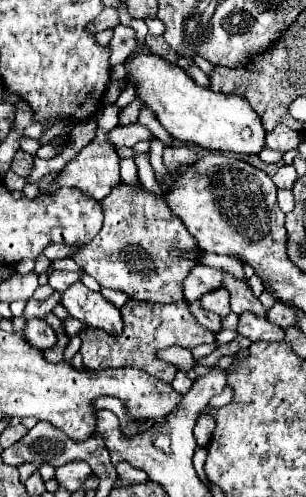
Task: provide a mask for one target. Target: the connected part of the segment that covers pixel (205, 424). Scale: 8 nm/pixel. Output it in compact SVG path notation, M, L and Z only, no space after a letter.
M201 416L195 425L194 436L200 447L205 447L215 429L215 421L211 416Z

